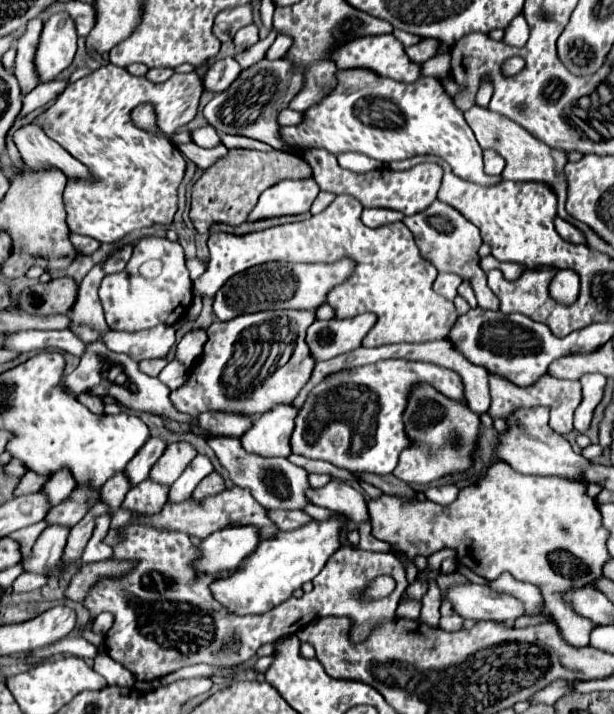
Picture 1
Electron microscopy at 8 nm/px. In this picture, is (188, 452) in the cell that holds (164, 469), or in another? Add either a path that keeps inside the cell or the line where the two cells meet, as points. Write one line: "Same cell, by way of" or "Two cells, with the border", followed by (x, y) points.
Same cell, by way of (176, 459)

